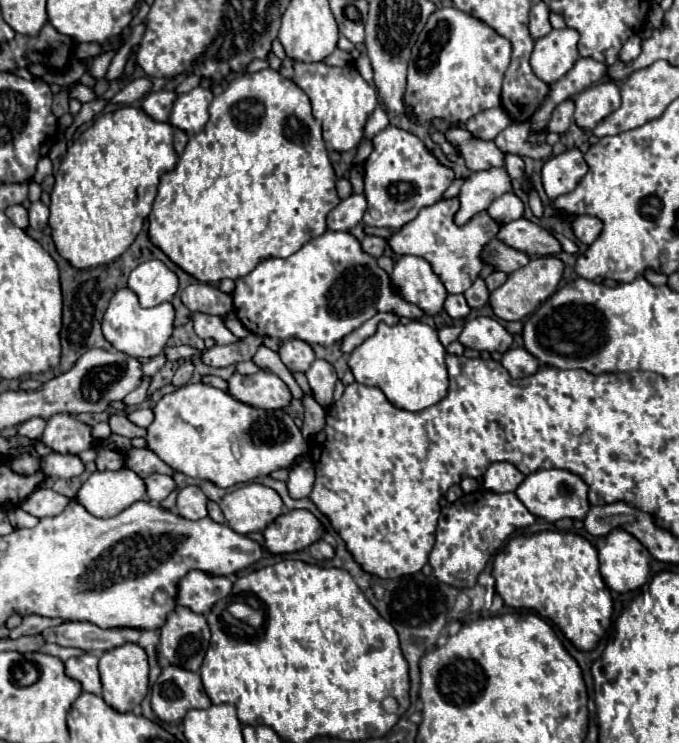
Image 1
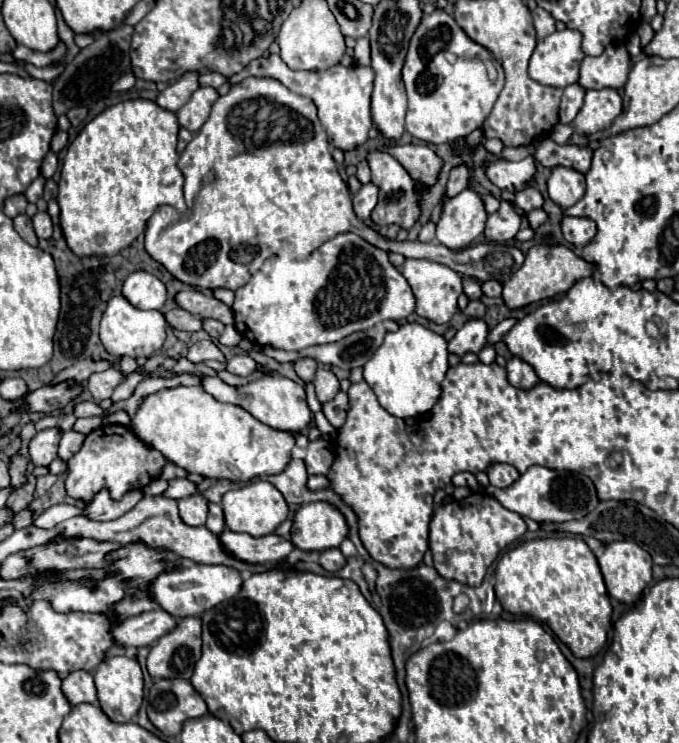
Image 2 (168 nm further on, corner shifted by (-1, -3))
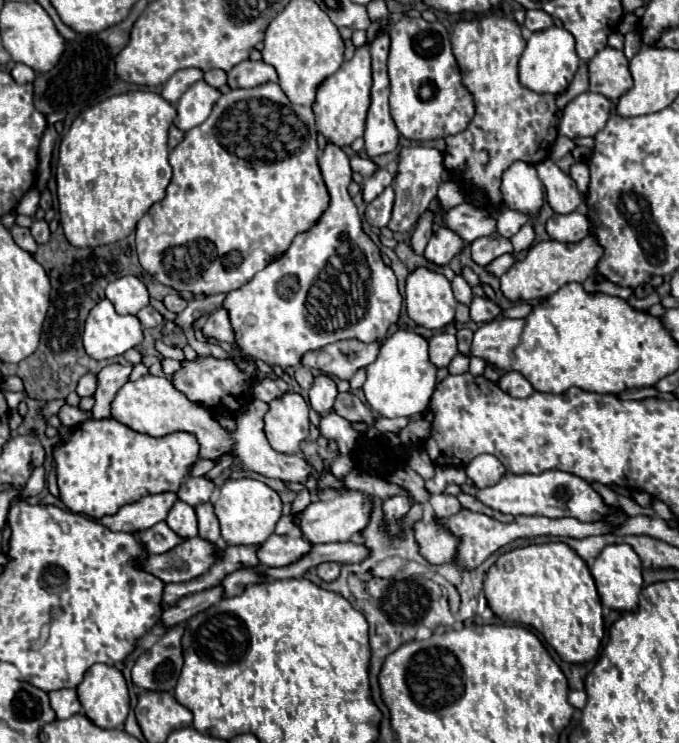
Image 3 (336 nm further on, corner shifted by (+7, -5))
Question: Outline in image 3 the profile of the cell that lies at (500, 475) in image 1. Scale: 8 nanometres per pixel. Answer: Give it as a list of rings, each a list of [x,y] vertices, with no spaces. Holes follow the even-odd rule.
[[[478,455],[476,459],[472,459],[466,465],[466,475],[478,485],[478,487],[488,487],[488,485],[496,485],[496,481],[500,481],[500,477],[504,477],[506,469],[504,465],[492,457],[492,455]]]

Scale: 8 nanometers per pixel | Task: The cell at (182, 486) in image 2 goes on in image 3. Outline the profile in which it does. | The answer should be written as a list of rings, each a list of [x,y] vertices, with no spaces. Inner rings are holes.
[[[188,477],[180,491],[178,491],[178,499],[182,499],[184,503],[188,505],[198,505],[198,503],[206,503],[212,499],[216,491],[216,485],[212,479],[206,479],[206,477]]]

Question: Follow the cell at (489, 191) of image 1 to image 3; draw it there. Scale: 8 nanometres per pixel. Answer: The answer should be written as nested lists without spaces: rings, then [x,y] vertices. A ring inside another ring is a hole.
[[[440,227],[432,239],[428,241],[426,245],[426,251],[424,251],[424,257],[434,263],[434,265],[448,265],[450,259],[460,253],[462,249],[462,239],[448,227]]]

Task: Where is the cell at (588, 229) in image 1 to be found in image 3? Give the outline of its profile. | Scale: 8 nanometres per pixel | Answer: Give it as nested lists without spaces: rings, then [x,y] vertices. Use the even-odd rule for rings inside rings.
[[[574,211],[568,215],[550,217],[546,223],[546,231],[556,241],[576,243],[576,241],[582,241],[590,233],[590,223],[582,213]]]

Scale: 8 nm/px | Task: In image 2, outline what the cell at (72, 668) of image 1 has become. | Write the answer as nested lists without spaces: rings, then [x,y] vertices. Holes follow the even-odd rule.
[[[72,671],[72,675],[68,675],[62,681],[62,691],[70,699],[72,705],[78,705],[78,703],[96,705],[98,703],[96,685],[94,685],[94,677],[90,671]]]

